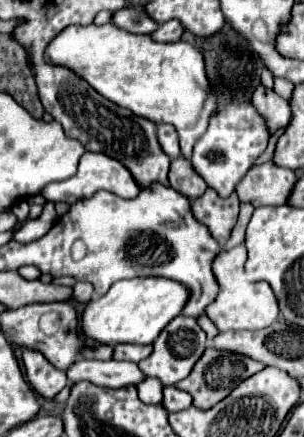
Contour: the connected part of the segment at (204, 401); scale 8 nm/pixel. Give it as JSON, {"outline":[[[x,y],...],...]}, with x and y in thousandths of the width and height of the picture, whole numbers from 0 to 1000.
{"outline":[[[681,794],[674,812],[641,831],[628,858],[615,867],[602,867],[602,876],[582,876],[582,886],[635,904],[635,927],[648,927],[661,936],[688,936],[701,927],[714,927],[727,913],[740,913],[773,890],[773,881],[786,881],[806,867],[819,867],[826,858],[852,854],[865,840],[872,840],[865,831],[852,831],[826,817],[806,817],[793,808],[714,803],[701,794]]]}

